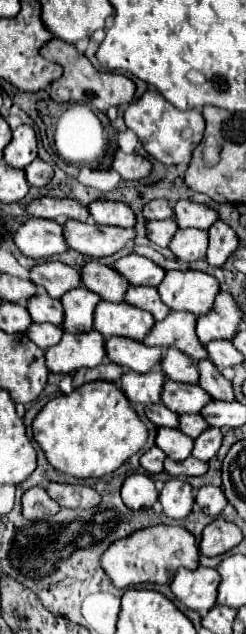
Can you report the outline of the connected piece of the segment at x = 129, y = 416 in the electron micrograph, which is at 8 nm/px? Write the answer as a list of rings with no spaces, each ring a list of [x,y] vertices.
[[[110,382],[84,384],[68,396],[60,394],[52,398],[34,418],[32,434],[52,468],[74,478],[100,478],[112,474],[136,454],[148,438],[148,430],[128,398]]]

